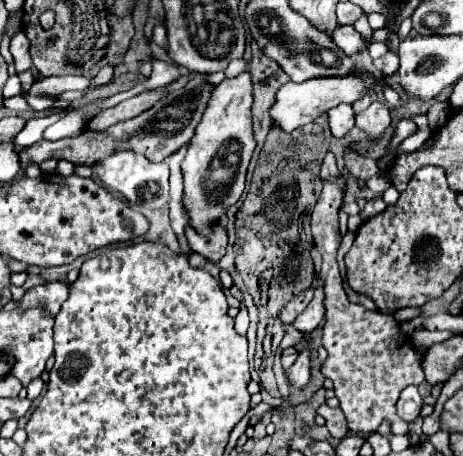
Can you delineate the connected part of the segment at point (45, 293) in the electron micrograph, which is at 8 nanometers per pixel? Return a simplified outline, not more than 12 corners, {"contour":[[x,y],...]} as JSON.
{"contour":[[52,281],[34,287],[18,301],[28,309],[36,303],[56,315],[68,297],[68,283]]}

